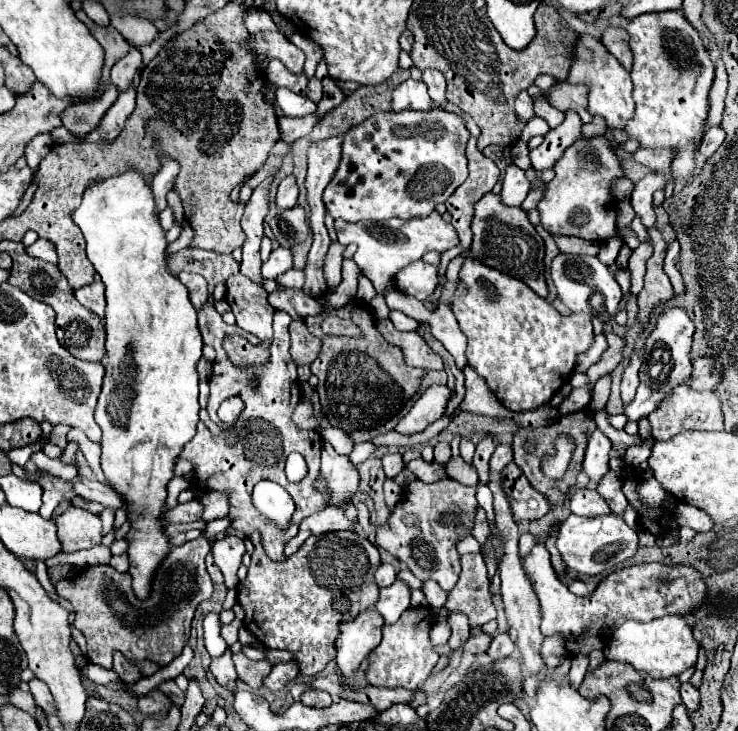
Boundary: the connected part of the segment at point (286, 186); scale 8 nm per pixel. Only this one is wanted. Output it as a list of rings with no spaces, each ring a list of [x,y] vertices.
[[[294,175],[286,177],[280,185],[278,185],[278,193],[276,193],[276,207],[282,211],[282,209],[290,209],[296,205],[296,199],[298,199],[298,185],[296,185],[296,179]]]

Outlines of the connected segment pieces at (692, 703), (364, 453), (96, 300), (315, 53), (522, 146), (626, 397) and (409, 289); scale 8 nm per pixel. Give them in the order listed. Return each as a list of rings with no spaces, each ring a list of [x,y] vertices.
[[[682,683],[682,687],[680,687],[680,695],[682,695],[682,703],[686,705],[686,709],[688,709],[690,713],[698,709],[700,695],[698,695],[698,689],[696,689],[692,683]]]
[[[362,443],[362,445],[356,445],[356,447],[354,447],[354,451],[350,453],[350,463],[352,463],[352,465],[362,463],[364,459],[368,459],[368,455],[370,455],[374,449],[376,449],[376,447],[374,447],[372,443]]]
[[[94,281],[90,285],[84,285],[84,287],[76,289],[74,295],[86,309],[94,311],[98,317],[104,317],[106,299],[104,299],[104,283],[102,281]]]
[[[298,31],[294,35],[288,37],[296,47],[300,47],[304,53],[306,53],[306,65],[304,65],[304,73],[306,77],[312,77],[314,75],[314,69],[316,69],[316,63],[322,59],[322,49],[320,45],[316,45],[312,39],[300,35]]]
[[[520,139],[514,147],[512,147],[512,161],[520,167],[520,169],[528,169],[528,167],[532,167],[530,165],[530,157],[528,157],[528,141],[524,141],[524,139]]]
[[[634,351],[632,357],[630,357],[630,363],[626,365],[624,375],[622,375],[622,401],[624,401],[624,403],[630,403],[630,401],[634,399],[634,393],[636,393],[638,383],[640,383],[640,381],[638,381],[640,365],[642,365],[642,361],[640,361],[640,357],[638,357],[638,351]]]
[[[418,259],[404,267],[404,271],[396,273],[394,285],[398,291],[424,301],[438,285],[438,269]]]

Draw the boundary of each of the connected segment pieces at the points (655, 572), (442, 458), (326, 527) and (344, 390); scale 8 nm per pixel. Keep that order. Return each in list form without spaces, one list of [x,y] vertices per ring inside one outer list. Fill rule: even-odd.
[[[544,543],[534,545],[534,549],[522,559],[522,569],[528,575],[540,603],[542,633],[544,635],[562,633],[566,637],[570,657],[576,655],[578,651],[588,655],[594,649],[602,649],[612,631],[620,627],[620,623],[624,623],[626,619],[650,621],[664,615],[684,615],[694,607],[698,607],[698,603],[702,603],[706,595],[706,585],[696,569],[686,565],[668,567],[668,565],[644,563],[620,569],[608,575],[592,595],[576,597],[556,577],[556,571],[550,563],[550,553],[544,547]],[[584,627],[590,627],[590,631],[584,633]]]
[[[446,441],[436,443],[436,447],[434,447],[434,461],[436,461],[438,465],[446,465],[450,459],[452,459],[450,443],[446,443]]]
[[[332,505],[326,507],[324,511],[318,511],[316,515],[310,515],[308,519],[302,519],[300,523],[300,531],[298,535],[288,543],[286,551],[288,555],[292,555],[294,551],[300,549],[300,545],[310,537],[310,535],[320,535],[320,533],[328,533],[328,531],[340,531],[340,529],[348,529],[348,531],[356,531],[358,521],[350,521],[344,513],[344,507]]]
[[[350,301],[346,307],[348,317],[356,319],[358,329],[362,331],[360,337],[322,337],[322,351],[320,357],[310,365],[312,375],[318,377],[318,395],[320,395],[320,405],[322,405],[322,415],[326,415],[328,423],[332,427],[342,429],[344,433],[354,433],[354,431],[372,431],[382,427],[386,421],[390,421],[404,405],[406,401],[420,389],[420,383],[426,375],[424,369],[412,369],[404,361],[404,353],[400,347],[388,343],[374,325],[374,315],[368,305],[360,305],[358,301]]]

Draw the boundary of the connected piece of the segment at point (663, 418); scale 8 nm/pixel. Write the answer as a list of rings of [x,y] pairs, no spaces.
[[[680,385],[674,387],[668,397],[662,399],[660,407],[656,411],[652,411],[652,415],[648,415],[650,423],[652,423],[652,433],[654,439],[672,439],[674,435],[678,435],[680,431],[686,429],[702,429],[702,431],[722,431],[722,407],[720,407],[720,399],[716,397],[714,391],[694,391],[688,385]]]

